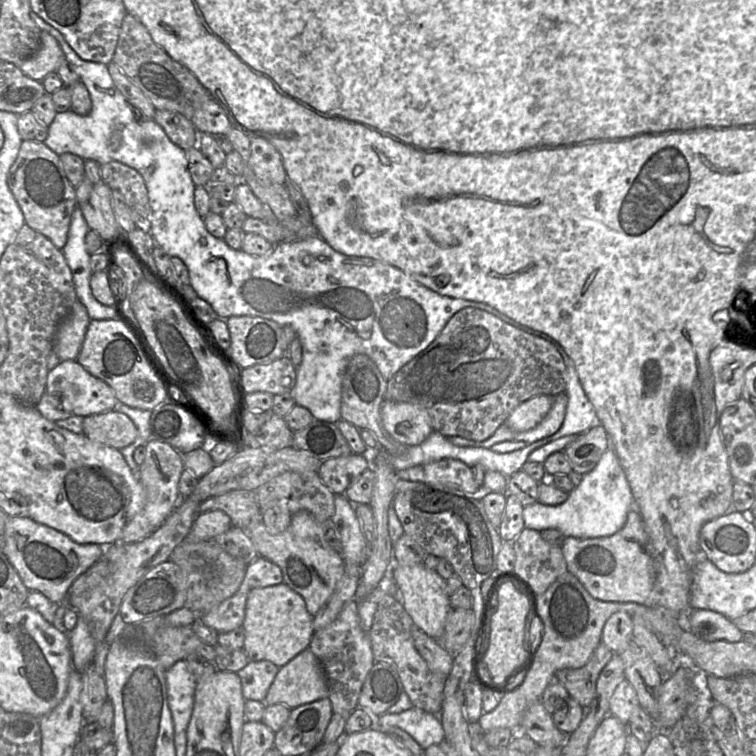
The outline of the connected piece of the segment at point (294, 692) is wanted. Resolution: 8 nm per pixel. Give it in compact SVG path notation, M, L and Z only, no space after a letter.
M307 648L280 667L263 702L265 706L283 704L293 709L328 696L323 667Z

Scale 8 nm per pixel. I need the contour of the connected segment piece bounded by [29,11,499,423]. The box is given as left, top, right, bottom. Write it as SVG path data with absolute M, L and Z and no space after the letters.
M30 11L29 15L41 30L58 41L66 59L75 65L80 81L87 87L92 101L92 109L87 115L79 115L71 110L57 113L48 126L45 145L58 155L69 152L84 160L95 160L99 164L118 161L137 170L143 177L148 192L151 222L149 232L155 244L169 256L183 261L188 268L189 284L198 297L211 305L219 318L226 320L231 316L257 316L294 329L302 345L302 362L296 367L297 377L291 394L295 403L307 408L315 419L329 423L342 419L342 380L353 355L368 355L388 381L437 338L457 311L474 307L499 312L485 303L439 295L390 264L369 257L339 253L318 234L301 241L278 243L262 256L230 248L224 239L216 238L207 231L203 218L195 209L195 184L188 170L185 151L169 139L155 120L139 119L142 113L132 107L117 89L106 64L83 60L60 31L35 12Z

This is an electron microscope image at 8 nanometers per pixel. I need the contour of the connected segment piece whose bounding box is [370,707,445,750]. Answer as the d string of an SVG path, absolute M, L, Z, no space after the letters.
M412 707L401 713L386 713L374 716L374 725L370 728L398 727L407 732L421 748L426 750L431 745L439 744L445 739L444 729L439 715Z

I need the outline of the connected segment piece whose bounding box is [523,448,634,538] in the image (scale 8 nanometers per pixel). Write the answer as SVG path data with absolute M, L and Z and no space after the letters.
M608 448L596 467L583 475L581 483L569 493L565 502L559 505L536 502L524 506L524 527L538 531L555 528L566 537L611 536L624 526L632 507L634 507L634 498L625 472L613 448Z

